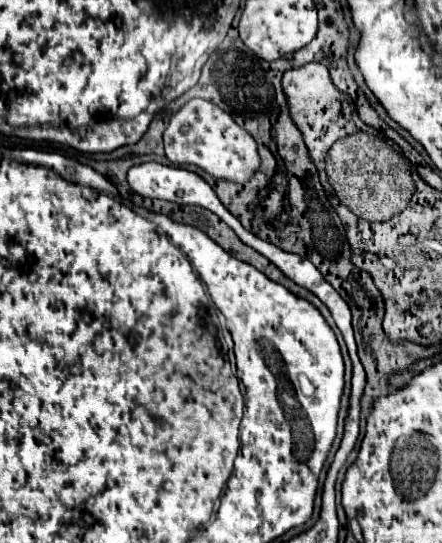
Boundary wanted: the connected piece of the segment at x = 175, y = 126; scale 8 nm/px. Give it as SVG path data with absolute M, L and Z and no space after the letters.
M190 99L172 115L168 129L164 131L164 149L170 163L196 165L212 177L232 183L248 183L260 167L260 155L254 137L234 123L230 113L204 99Z

